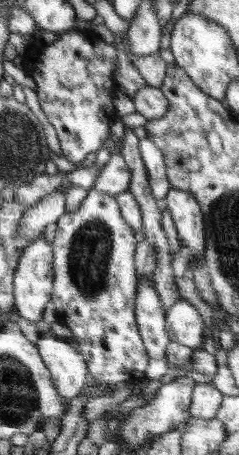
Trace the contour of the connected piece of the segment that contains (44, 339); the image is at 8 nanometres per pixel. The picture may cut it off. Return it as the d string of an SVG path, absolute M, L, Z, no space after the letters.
M41 333L35 344L57 392L69 403L87 387L88 363L79 350L69 345L69 340L53 333Z

